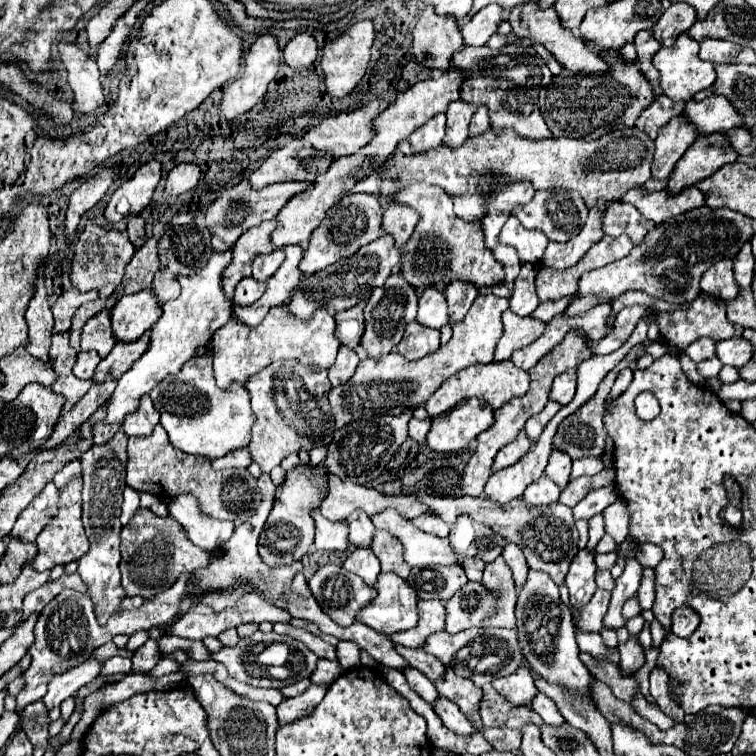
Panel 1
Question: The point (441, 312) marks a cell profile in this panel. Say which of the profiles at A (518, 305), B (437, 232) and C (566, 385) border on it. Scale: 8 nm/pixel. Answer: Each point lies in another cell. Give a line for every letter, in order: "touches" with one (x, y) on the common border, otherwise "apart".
A: apart
B: touches (429, 285)
C: apart

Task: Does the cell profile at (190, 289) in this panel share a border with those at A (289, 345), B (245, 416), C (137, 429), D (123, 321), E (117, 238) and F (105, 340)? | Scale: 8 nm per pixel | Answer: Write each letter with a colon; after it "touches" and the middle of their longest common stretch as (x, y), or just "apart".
A: touches (222, 326)
B: touches (172, 375)
C: touches (134, 409)
D: touches (157, 319)
E: apart
F: apart

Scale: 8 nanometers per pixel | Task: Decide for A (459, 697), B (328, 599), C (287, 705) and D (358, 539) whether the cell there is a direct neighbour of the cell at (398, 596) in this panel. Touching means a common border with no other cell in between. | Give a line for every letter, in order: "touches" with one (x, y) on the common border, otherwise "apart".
A: apart
B: touches (367, 604)
C: apart
D: apart

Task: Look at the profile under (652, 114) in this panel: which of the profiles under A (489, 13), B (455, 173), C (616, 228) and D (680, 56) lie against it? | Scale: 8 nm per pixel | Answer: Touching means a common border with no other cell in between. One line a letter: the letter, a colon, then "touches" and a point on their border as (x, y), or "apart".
A: apart
B: touches (644, 132)
C: apart
D: touches (671, 98)

